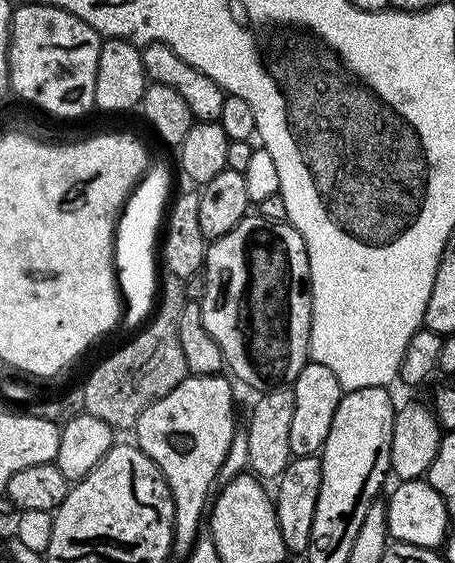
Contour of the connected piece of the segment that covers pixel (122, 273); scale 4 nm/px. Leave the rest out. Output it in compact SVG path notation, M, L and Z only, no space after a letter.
M151 162L149 166L147 166L146 172L142 174L140 178L137 179L135 184L131 184L131 189L126 191L126 205L122 208L122 214L118 217L118 226L116 228L116 234L114 237L114 266L118 273L118 290L120 292L121 298L124 300L124 319L126 319L130 323L138 323L141 324L143 320L147 318L151 314L152 308L156 303L156 277L154 281L154 259L156 263L156 244L160 239L160 228L164 223L164 212L168 207L168 198L166 199L166 194L170 191L170 167L166 163L154 163Z

